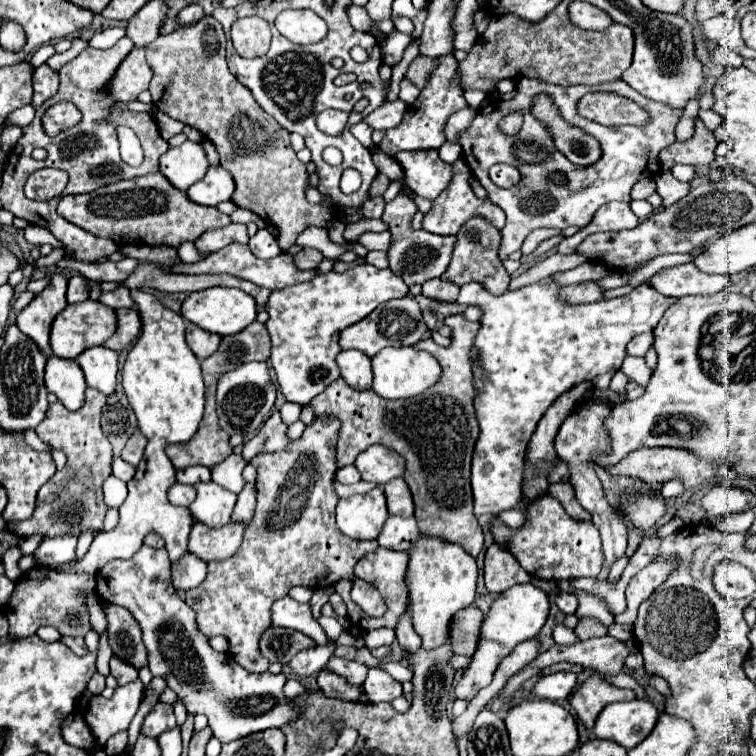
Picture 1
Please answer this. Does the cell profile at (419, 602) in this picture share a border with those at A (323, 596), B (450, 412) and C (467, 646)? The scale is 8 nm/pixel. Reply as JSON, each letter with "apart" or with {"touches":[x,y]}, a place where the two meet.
{"A":"apart","B":{"touches":[450,542]},"C":{"touches":[453,617]}}

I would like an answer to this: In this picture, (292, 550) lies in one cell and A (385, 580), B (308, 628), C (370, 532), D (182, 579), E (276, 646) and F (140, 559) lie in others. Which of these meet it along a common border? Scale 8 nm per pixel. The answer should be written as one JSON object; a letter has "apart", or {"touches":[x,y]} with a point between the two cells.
{"A":{"touches":[360,559]},"B":{"touches":[271,607]},"C":{"touches":[342,532]},"D":{"touches":[202,580]},"E":{"touches":[259,645]},"F":{"touches":[195,619]}}

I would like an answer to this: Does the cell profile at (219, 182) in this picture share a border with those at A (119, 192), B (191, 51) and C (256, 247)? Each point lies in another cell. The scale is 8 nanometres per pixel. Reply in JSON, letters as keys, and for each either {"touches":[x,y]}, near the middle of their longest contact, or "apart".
{"A":{"touches":[196,202]},"B":{"touches":[232,177]},"C":"apart"}

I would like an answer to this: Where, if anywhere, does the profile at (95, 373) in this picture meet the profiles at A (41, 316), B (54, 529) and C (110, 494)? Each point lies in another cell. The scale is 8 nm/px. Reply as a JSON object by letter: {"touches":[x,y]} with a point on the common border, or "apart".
{"A":"apart","B":{"touches":[98,390]},"C":"apart"}

